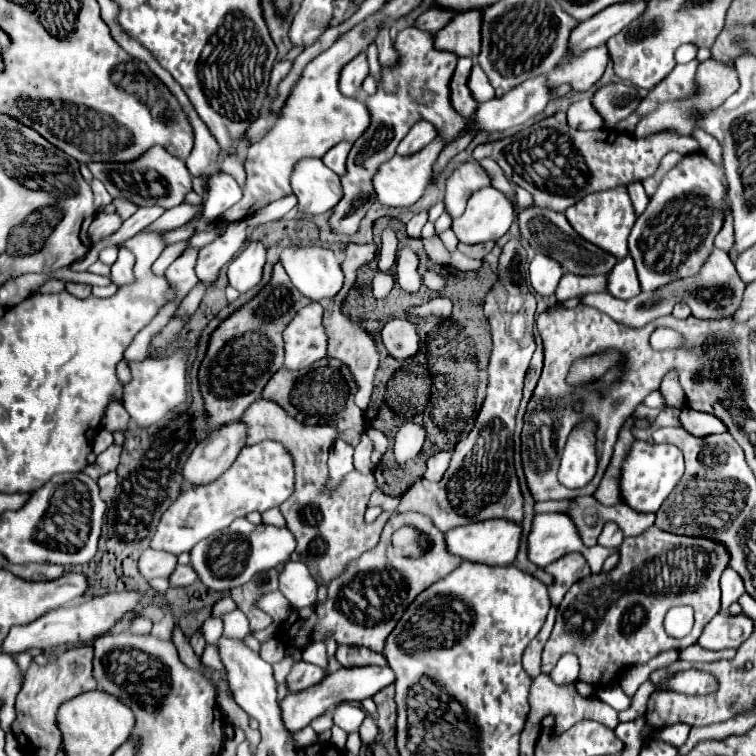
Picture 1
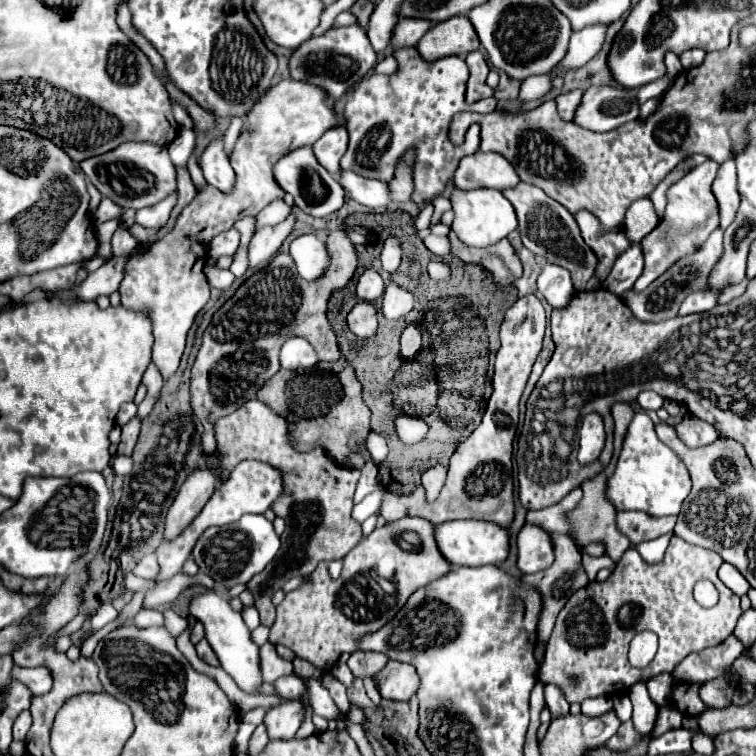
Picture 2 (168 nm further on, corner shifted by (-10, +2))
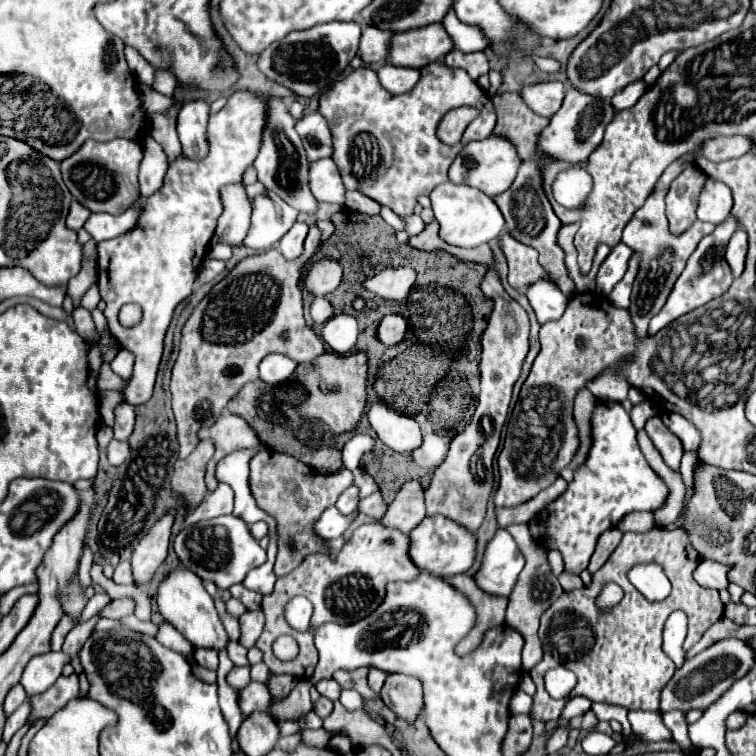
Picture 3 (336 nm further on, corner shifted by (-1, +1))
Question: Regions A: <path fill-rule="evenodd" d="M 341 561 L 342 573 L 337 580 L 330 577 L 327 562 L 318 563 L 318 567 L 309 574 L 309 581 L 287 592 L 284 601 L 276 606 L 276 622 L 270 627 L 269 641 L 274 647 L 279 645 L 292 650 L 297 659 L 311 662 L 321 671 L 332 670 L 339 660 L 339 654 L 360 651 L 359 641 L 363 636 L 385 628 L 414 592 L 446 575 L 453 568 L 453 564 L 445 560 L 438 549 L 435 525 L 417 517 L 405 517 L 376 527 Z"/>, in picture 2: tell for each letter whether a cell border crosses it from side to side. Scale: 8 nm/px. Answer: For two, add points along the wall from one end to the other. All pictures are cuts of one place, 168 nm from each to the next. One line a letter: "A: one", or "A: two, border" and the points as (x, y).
A: one

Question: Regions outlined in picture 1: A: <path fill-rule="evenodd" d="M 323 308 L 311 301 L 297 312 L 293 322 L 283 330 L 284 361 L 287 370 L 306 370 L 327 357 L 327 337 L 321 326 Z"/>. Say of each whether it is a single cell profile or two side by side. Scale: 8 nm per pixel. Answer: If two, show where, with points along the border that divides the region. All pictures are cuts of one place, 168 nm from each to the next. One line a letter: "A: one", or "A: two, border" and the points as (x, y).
A: one

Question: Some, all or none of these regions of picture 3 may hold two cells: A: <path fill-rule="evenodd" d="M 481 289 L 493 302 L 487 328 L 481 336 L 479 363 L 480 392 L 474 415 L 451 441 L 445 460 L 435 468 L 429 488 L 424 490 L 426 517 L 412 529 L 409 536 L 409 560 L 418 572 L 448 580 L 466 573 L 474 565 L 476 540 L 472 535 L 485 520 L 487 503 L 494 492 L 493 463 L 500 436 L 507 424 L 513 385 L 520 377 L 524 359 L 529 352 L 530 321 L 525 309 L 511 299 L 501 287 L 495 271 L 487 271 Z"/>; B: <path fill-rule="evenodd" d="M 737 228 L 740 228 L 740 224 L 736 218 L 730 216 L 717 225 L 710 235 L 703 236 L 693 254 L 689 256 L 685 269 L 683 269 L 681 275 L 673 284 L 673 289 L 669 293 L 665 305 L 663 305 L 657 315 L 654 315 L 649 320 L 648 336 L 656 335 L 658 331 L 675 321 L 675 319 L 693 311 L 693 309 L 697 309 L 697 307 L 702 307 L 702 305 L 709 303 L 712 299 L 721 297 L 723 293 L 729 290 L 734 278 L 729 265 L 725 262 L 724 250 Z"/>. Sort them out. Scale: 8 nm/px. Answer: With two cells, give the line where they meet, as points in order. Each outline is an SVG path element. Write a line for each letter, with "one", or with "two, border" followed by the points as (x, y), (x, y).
A: two, border (426, 516), (440, 513), (463, 526), (471, 534)
B: one

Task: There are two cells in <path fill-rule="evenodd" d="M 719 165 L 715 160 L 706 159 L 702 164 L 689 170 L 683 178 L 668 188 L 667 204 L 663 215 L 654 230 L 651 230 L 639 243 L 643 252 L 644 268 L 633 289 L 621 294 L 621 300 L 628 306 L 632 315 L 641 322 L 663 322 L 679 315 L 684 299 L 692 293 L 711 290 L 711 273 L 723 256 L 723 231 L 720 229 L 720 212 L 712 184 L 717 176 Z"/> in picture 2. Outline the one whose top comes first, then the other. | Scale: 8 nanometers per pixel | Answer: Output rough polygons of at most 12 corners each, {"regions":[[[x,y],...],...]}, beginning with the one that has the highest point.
{"regions":[[[706,159],[668,188],[659,223],[639,243],[645,291],[720,227]],[[723,231],[678,260],[645,291],[621,300],[641,322],[679,315],[684,299],[711,290]]]}

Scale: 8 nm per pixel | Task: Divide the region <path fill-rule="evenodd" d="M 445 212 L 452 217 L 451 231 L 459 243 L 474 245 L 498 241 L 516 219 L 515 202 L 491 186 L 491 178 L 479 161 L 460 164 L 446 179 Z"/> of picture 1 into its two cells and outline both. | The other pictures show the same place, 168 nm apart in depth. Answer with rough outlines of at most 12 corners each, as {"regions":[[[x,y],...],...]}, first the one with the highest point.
{"regions":[[[479,161],[446,179],[445,212],[457,218],[474,192],[491,185]],[[488,185],[468,198],[451,231],[466,245],[498,241],[515,202]]]}

